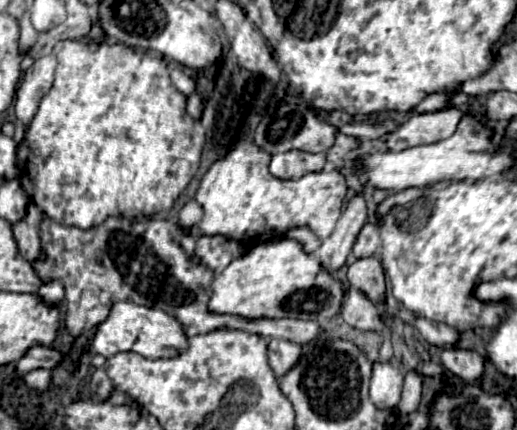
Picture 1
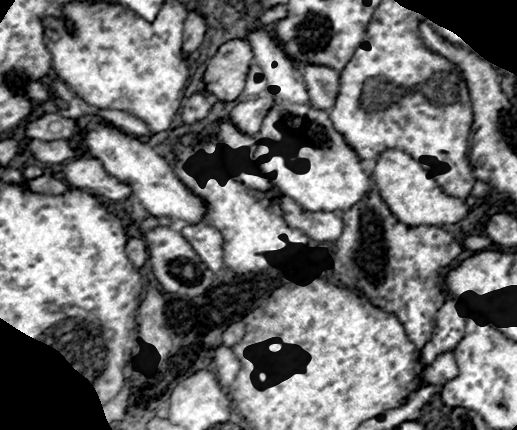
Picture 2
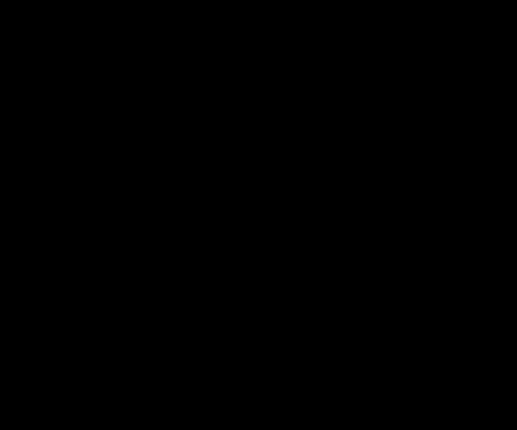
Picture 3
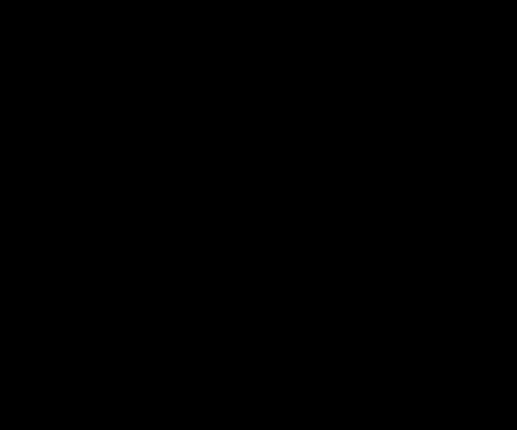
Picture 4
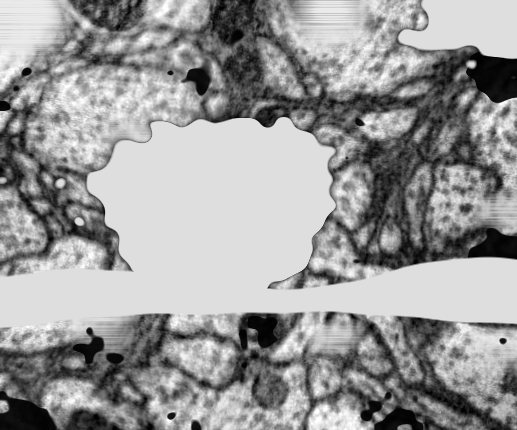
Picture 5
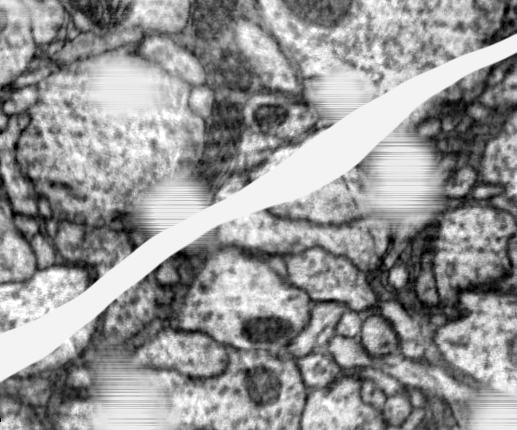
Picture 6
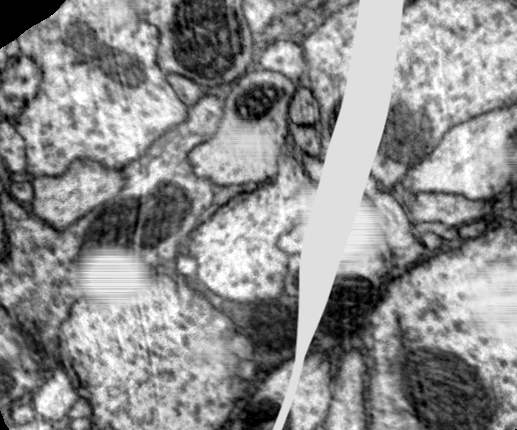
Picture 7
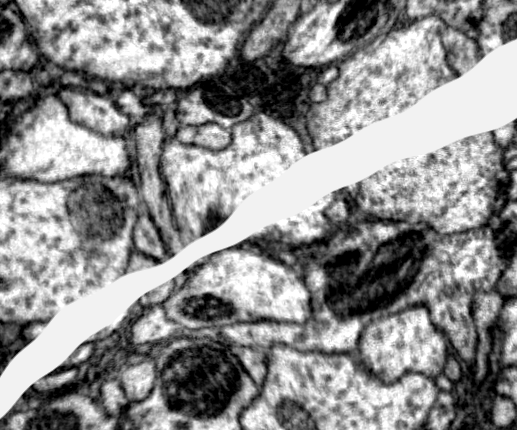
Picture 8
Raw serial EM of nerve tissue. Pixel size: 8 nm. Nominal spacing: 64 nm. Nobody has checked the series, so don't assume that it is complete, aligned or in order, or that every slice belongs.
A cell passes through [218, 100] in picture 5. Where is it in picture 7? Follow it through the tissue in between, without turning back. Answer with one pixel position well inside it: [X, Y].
[239, 345]

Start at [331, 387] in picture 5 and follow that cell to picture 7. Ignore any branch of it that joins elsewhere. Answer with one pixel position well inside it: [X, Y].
[187, 91]

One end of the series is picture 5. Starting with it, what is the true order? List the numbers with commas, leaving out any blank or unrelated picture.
5, 6, 2, 1, 8, 7

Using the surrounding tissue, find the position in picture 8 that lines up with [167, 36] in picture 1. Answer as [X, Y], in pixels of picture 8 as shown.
[339, 37]

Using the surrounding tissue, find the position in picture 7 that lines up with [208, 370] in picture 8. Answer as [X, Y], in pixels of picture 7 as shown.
[207, 45]

